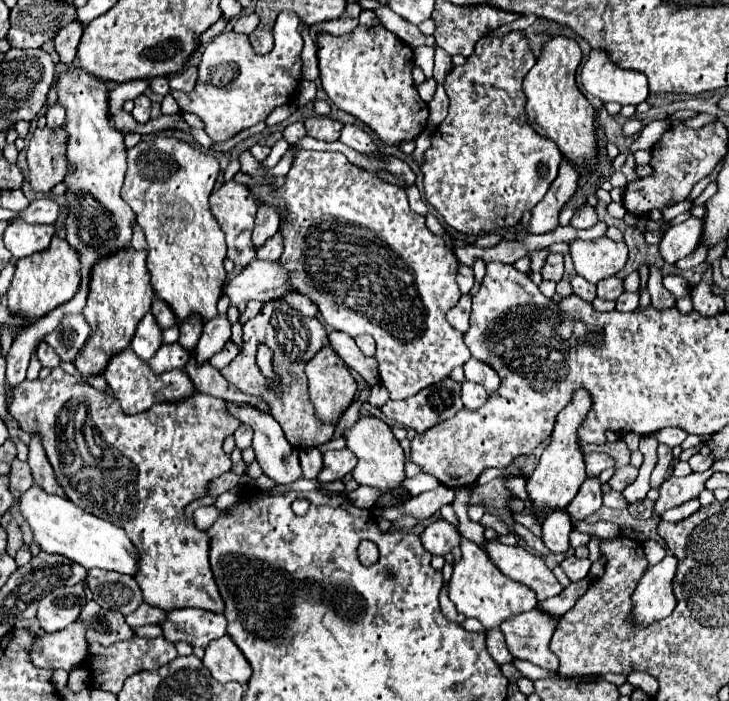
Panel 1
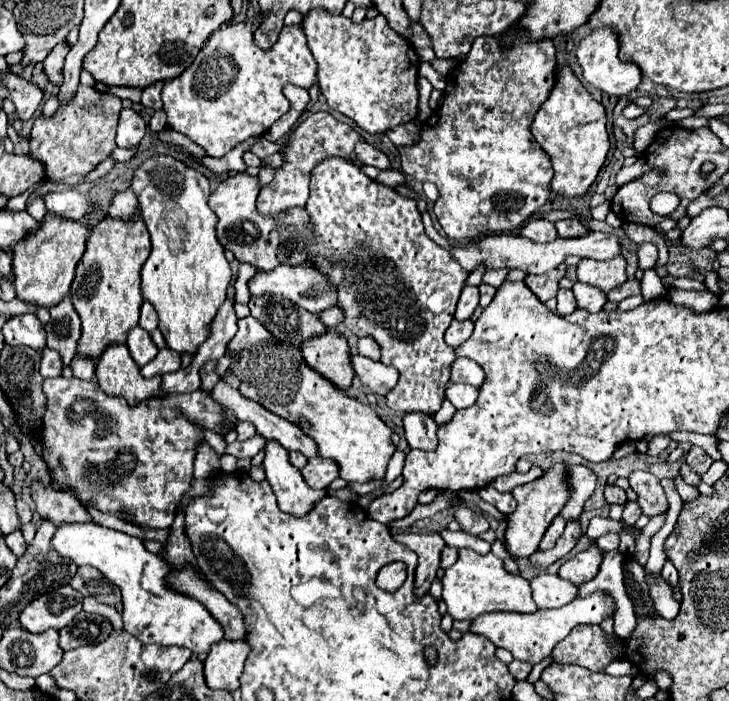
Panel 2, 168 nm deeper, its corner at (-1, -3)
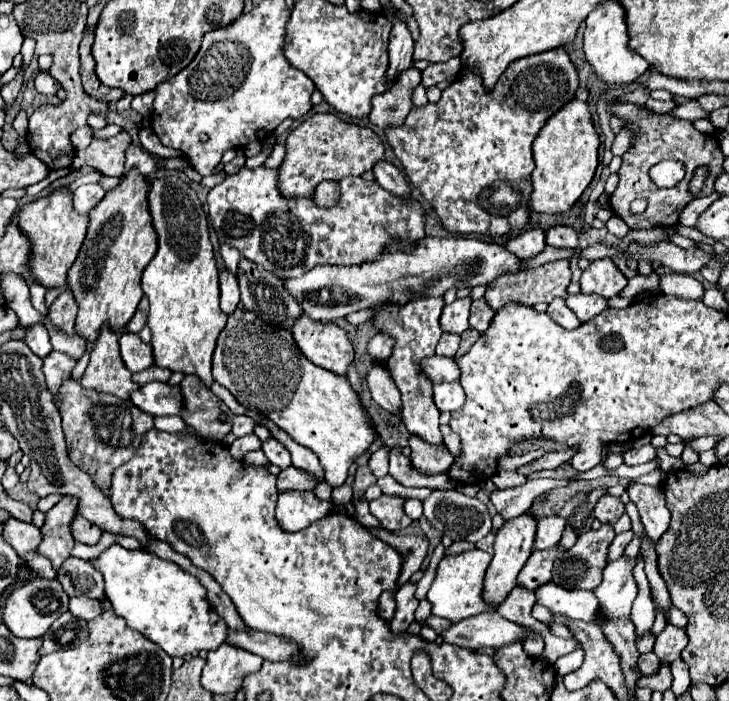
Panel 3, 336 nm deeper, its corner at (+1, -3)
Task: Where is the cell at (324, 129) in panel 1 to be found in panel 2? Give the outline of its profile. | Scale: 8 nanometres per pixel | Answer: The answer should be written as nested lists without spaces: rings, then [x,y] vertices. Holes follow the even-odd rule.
[[[329,112],[309,114],[291,132],[285,148],[279,150],[283,154],[283,164],[275,170],[275,178],[267,186],[261,188],[261,194],[257,198],[257,210],[261,214],[271,214],[273,216],[273,214],[283,212],[291,206],[305,206],[307,198],[309,198],[309,176],[311,176],[311,170],[315,168],[315,164],[321,162],[321,160],[327,160],[329,156],[341,156],[355,166],[363,166],[361,160],[357,160],[357,154],[355,154],[355,146],[359,142],[363,142],[359,132],[355,132],[349,124],[335,120]]]

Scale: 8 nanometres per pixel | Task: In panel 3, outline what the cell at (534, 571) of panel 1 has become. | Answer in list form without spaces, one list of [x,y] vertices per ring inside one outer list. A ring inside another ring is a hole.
[[[547,582],[535,590],[537,604],[547,606],[553,614],[567,614],[573,620],[597,622],[597,600],[589,590],[567,590],[555,582]]]

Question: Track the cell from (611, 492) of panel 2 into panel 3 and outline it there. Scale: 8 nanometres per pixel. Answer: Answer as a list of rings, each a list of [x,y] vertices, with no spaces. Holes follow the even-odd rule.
[[[611,494],[601,496],[593,510],[599,522],[609,522],[609,524],[615,524],[623,512],[625,512],[625,504],[617,496],[611,496]]]

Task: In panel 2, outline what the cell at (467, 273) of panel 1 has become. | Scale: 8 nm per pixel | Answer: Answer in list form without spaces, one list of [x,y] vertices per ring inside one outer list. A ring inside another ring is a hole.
[[[465,286],[461,292],[461,298],[457,302],[455,320],[469,320],[479,304],[479,290],[475,286]]]

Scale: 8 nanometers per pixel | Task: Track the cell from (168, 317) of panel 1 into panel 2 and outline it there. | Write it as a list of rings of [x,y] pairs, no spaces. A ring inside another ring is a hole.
[[[143,302],[141,306],[141,318],[139,318],[139,326],[147,332],[153,332],[159,324],[159,318],[157,318],[157,312],[155,308],[149,304],[149,302]]]

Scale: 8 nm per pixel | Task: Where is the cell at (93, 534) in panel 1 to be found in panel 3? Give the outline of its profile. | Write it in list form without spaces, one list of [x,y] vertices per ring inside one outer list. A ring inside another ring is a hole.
[[[113,544],[97,558],[91,558],[91,564],[105,578],[105,596],[113,604],[115,614],[123,616],[131,630],[141,632],[147,640],[161,646],[171,658],[201,650],[209,652],[225,642],[225,620],[207,602],[205,588],[199,580],[181,570],[177,564],[141,548],[127,550],[119,544]]]

